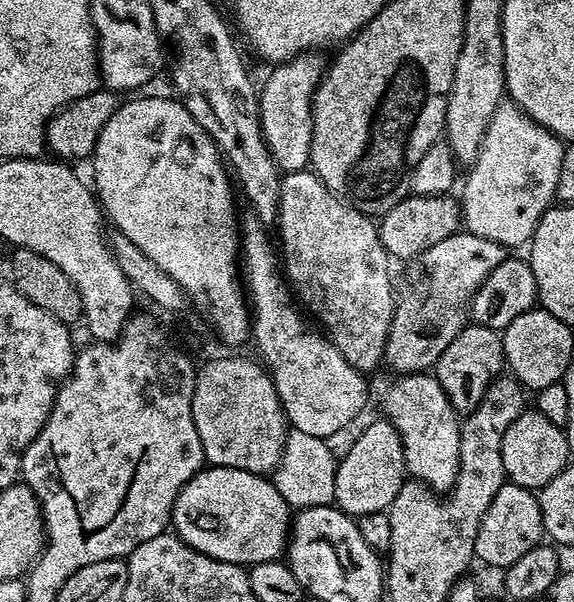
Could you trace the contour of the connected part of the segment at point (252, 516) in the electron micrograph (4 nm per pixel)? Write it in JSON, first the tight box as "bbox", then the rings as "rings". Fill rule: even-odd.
{"bbox":[171,466,290,568],"rings":[[[208,466],[201,468],[184,487],[178,496],[178,500],[172,509],[171,529],[174,531],[177,538],[181,538],[190,548],[194,548],[198,552],[202,552],[206,556],[210,556],[214,560],[222,560],[229,562],[235,566],[243,566],[251,568],[262,564],[263,562],[275,562],[285,553],[288,545],[288,536],[290,533],[290,507],[286,500],[278,492],[271,477],[255,474],[254,472],[246,472],[242,468],[226,468],[225,466]]]}

